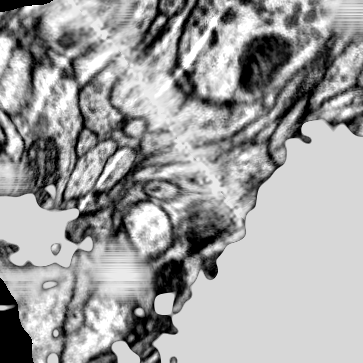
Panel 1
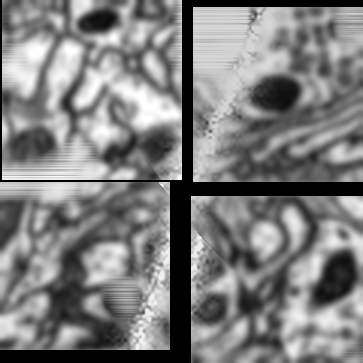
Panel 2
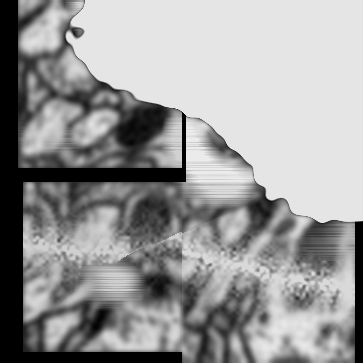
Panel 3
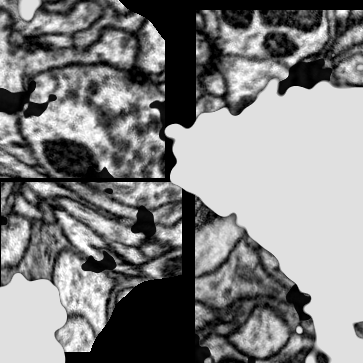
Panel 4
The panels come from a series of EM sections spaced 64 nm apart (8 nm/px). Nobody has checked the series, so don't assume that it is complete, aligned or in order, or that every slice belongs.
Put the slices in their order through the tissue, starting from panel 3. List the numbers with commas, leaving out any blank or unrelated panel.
3, 2, 4, 1

